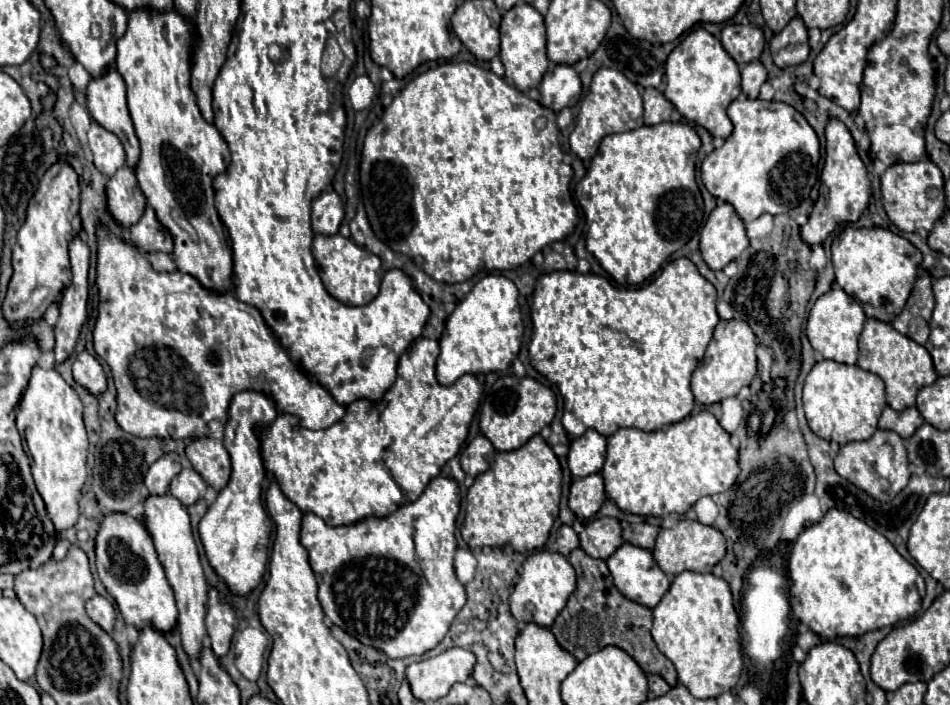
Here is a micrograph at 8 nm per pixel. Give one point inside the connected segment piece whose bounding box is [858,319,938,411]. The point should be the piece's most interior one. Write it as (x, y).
(906, 366)

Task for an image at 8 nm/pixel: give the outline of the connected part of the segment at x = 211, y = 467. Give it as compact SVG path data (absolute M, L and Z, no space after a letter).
M200 437L186 447L186 457L204 481L220 491L230 479L230 455L220 439Z

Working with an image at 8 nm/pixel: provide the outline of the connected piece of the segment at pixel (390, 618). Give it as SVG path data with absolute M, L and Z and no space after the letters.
M444 475L434 477L414 503L386 517L330 527L318 515L304 513L300 543L308 549L326 617L392 659L434 649L466 603L466 589L454 571L458 513L458 483Z

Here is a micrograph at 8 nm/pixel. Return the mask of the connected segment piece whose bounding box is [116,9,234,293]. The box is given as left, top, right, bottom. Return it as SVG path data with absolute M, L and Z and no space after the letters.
M136 9L128 15L126 35L118 43L116 69L126 83L128 109L140 139L142 155L136 169L138 187L142 189L148 205L154 209L160 225L172 235L174 251L172 257L178 265L178 271L192 275L204 289L214 293L232 293L232 241L228 229L222 223L214 207L214 187L212 181L216 175L226 173L228 169L228 145L224 143L218 129L204 121L196 105L196 97L190 89L190 49L194 43L192 25L182 19L176 11L172 13L154 13L148 9Z

